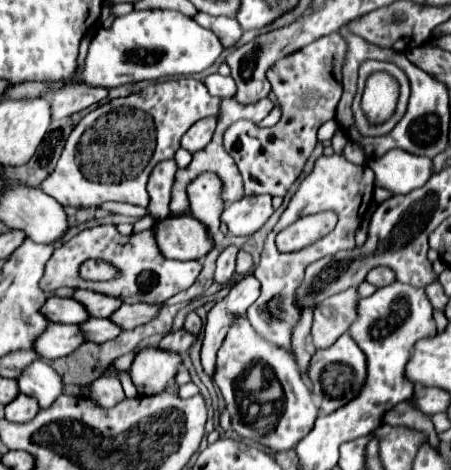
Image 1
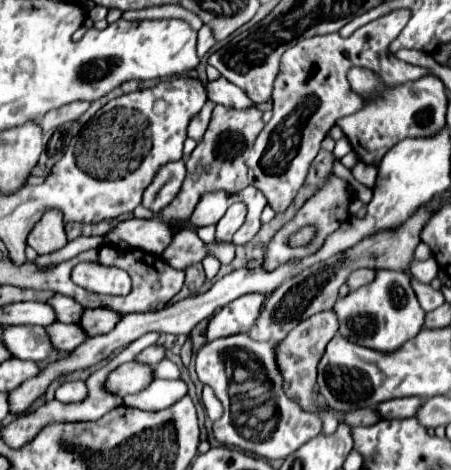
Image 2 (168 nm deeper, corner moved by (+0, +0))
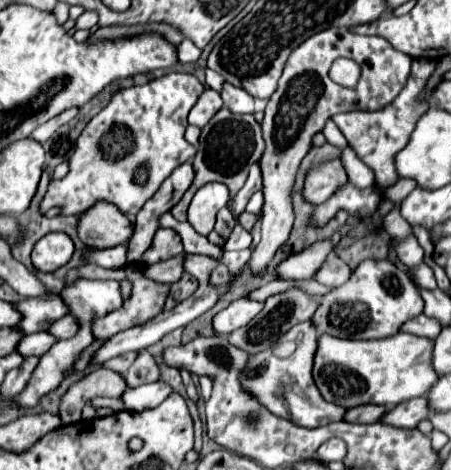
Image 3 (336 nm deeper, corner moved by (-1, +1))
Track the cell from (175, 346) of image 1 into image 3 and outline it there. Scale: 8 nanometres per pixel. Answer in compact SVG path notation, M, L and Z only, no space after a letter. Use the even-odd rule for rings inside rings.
M127 353L127 355L119 355L119 357L115 357L115 359L109 359L107 363L103 363L101 367L105 367L105 369L111 369L111 371L115 371L115 373L125 373L129 367L131 367L131 363L135 361L135 357L137 357L137 353Z

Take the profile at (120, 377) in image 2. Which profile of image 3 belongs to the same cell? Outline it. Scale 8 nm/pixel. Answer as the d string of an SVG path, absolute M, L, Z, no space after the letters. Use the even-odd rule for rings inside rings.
M95 369L81 381L73 383L59 403L59 417L63 425L81 423L81 411L93 397L121 397L127 389L121 375L107 369Z

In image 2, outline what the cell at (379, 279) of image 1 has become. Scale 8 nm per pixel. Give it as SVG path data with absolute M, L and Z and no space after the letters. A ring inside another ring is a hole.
M364 268L364 270L354 272L354 276L350 276L348 286L350 286L352 290L356 290L356 288L360 288L360 286L370 284L374 278L376 278L376 272L374 272L374 270L366 270L366 268Z

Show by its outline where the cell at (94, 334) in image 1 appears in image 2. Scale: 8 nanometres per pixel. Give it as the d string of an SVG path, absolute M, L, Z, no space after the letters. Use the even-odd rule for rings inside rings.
M52 324L50 328L46 328L50 332L50 340L54 340L54 348L56 350L76 350L82 342L86 342L86 330L80 324Z

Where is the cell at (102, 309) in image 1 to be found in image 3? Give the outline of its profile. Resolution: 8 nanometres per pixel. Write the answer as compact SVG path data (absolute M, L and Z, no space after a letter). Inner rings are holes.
M47 295L47 299L21 299L13 303L13 307L21 313L19 331L25 335L45 331L55 319L67 315L67 305L59 295Z

